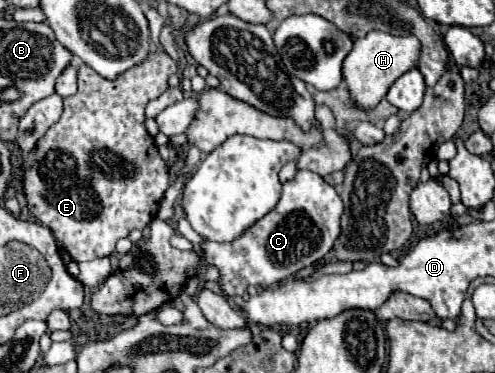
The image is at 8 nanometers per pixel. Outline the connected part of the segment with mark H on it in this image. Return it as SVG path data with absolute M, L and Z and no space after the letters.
M371 31L363 39L357 39L349 57L345 57L343 65L343 79L349 89L349 97L353 105L359 109L375 109L379 101L387 95L389 87L397 77L405 71L413 69L419 59L419 39L409 37L395 37L383 31Z

